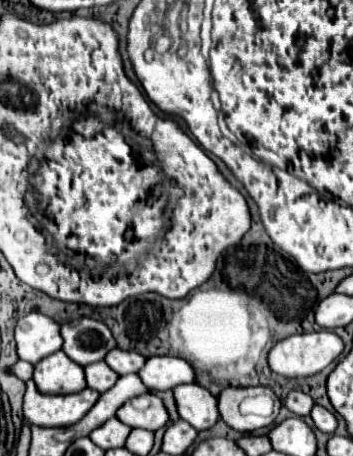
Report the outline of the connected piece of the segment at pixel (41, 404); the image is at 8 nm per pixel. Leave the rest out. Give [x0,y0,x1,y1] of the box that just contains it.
[23,382,99,428]

